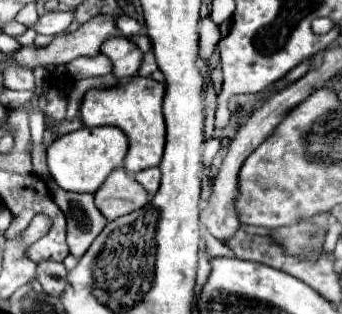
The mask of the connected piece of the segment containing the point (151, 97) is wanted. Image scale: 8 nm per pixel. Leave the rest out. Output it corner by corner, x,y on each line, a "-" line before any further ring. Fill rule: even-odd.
135,76
129,82
107,88
107,90
89,90
81,104
81,118
85,126
117,126
129,138
129,152
125,158
125,170
129,174
159,166
165,148
165,118
163,118
163,92
165,84

